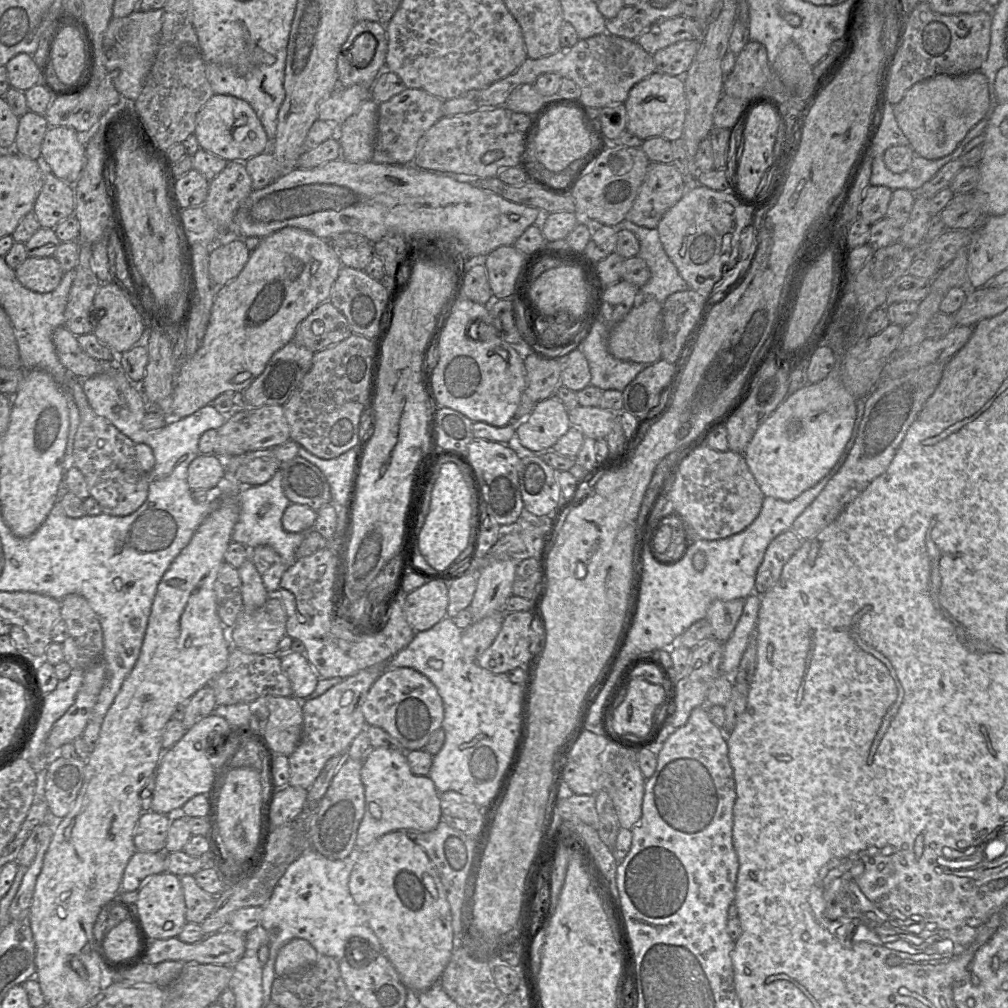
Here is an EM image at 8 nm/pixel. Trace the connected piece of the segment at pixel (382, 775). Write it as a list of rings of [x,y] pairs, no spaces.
[[[372,748],[362,761],[365,810],[357,829],[355,849],[372,846],[383,835],[398,830],[429,832],[441,820],[440,793],[427,776],[413,775],[405,754]]]

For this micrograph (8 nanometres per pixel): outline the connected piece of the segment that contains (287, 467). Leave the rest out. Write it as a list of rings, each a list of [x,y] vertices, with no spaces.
[[[297,455],[288,462],[281,462],[280,468],[283,471],[282,489],[291,503],[307,505],[314,511],[332,503],[330,486],[324,474],[311,462]]]

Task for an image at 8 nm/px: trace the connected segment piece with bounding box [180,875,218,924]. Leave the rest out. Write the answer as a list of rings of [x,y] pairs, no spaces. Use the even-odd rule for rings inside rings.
[[[192,875],[180,876],[180,882],[186,905],[186,921],[201,924],[215,907],[218,895],[203,890]]]

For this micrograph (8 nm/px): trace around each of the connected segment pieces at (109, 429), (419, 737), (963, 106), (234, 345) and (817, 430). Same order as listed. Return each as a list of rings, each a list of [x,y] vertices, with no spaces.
[[[70,374],[67,382],[79,409],[80,423],[74,438],[73,464],[83,474],[89,496],[93,497],[105,514],[127,516],[135,512],[147,499],[148,474],[140,467],[134,442],[122,434],[110,421],[97,415],[83,391],[82,380]]]
[[[407,667],[383,673],[371,686],[362,712],[367,725],[383,729],[407,751],[423,750],[432,733],[442,728],[444,719],[443,701],[435,685]]]
[[[973,71],[959,76],[938,74],[917,82],[906,91],[903,99],[893,106],[893,113],[915,154],[928,160],[936,160],[951,154],[957,148],[966,134],[985,117],[989,106],[987,79],[980,71]]]
[[[285,227],[261,238],[259,245],[250,253],[249,259],[239,275],[217,292],[202,344],[193,356],[185,359],[179,369],[177,377],[175,378],[175,386],[171,394],[171,418],[184,418],[191,415],[205,405],[211,404],[211,402],[223,392],[233,391],[237,394],[241,394],[263,372],[272,355],[284,345],[292,341],[297,327],[302,320],[304,320],[321,303],[329,300],[332,286],[337,279],[342,266],[338,252],[332,248],[328,241],[321,239],[306,230],[296,227]]]
[[[836,359],[835,367],[826,378],[817,383],[806,384],[804,387],[800,388],[793,394],[788,395],[783,400],[783,402],[775,409],[775,411],[760,425],[743,452],[745,462],[765,497],[773,497],[782,501],[791,501],[804,491],[816,485],[831,471],[850,440],[856,416],[855,401],[856,398],[845,388],[841,381],[840,369],[837,367]]]

